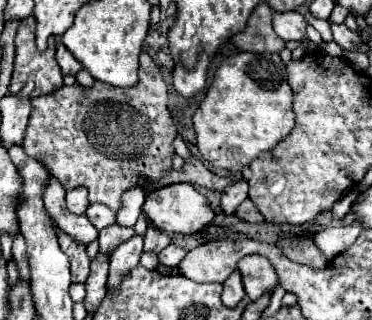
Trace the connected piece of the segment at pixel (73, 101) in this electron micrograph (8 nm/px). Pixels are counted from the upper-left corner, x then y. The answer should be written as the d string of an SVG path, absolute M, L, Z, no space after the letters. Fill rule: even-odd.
M142 51L140 53L140 69L138 69L138 85L134 87L110 87L102 81L94 81L92 87L72 85L60 87L58 91L32 99L32 113L26 127L26 135L22 141L24 151L42 161L42 165L54 175L66 191L76 187L88 189L90 203L104 203L110 209L120 209L120 197L126 189L146 187L154 177L162 177L166 169L172 167L172 141L176 137L176 125L166 107L168 93L166 83L160 75L160 67L152 61L152 57ZM146 153L146 177L142 175L142 157Z

